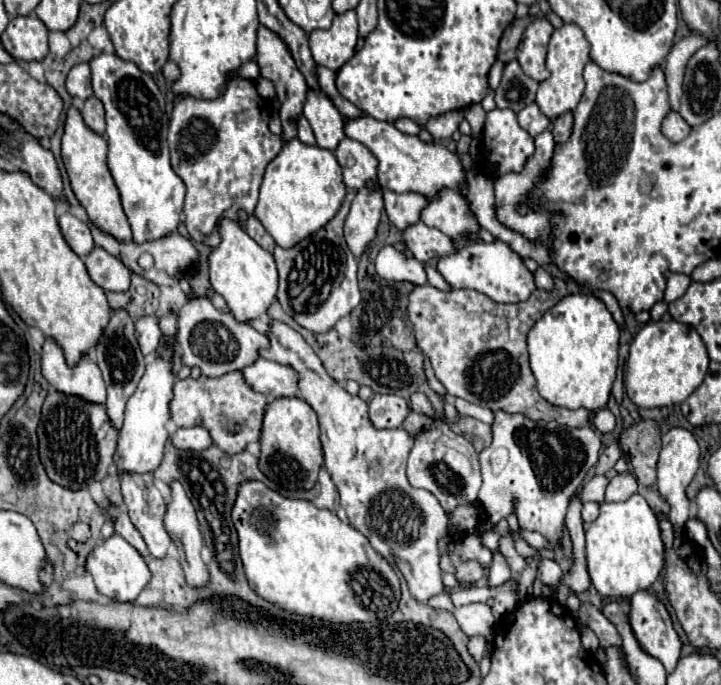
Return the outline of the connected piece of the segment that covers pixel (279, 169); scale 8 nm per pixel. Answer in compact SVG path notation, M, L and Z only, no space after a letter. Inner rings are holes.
M298 137L284 141L280 153L268 163L254 217L272 235L276 245L288 249L324 227L340 209L346 197L342 169L332 151L306 145Z

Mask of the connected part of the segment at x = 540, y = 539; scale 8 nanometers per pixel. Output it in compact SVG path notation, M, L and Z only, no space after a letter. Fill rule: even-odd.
M520 527L520 531L518 533L514 533L512 531L512 535L516 535L516 537L520 537L520 539L524 539L524 541L528 541L532 547L536 547L536 549L544 549L544 547L548 547L548 541L544 539L544 535L540 535L540 533L534 533L534 531L526 531L526 529L522 529Z

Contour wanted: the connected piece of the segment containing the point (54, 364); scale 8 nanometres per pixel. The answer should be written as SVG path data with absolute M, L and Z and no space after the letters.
M50 337L42 345L42 375L56 391L80 395L92 403L104 403L106 399L100 367L88 357L88 353L84 353L80 361L70 367L66 363L62 347Z

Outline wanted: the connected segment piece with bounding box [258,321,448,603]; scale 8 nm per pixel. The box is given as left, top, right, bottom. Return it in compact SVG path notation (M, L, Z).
M270 321L270 345L258 349L260 357L288 365L298 373L298 395L316 411L320 421L320 441L324 463L338 487L340 505L348 521L370 541L370 545L388 561L394 561L404 575L412 597L426 603L444 591L442 571L438 567L438 541L448 535L448 517L438 499L426 489L414 489L406 479L406 459L414 437L398 429L378 431L370 425L366 401L348 395L334 381L304 337L282 321Z

